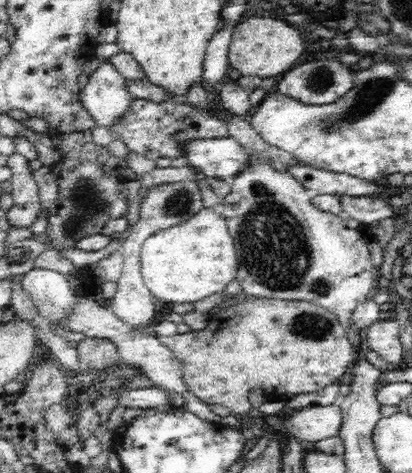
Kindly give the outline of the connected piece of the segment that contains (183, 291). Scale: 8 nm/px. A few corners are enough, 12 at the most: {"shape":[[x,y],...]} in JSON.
{"shape":[[219,208],[157,231],[140,249],[161,303],[195,303],[237,277]]}

